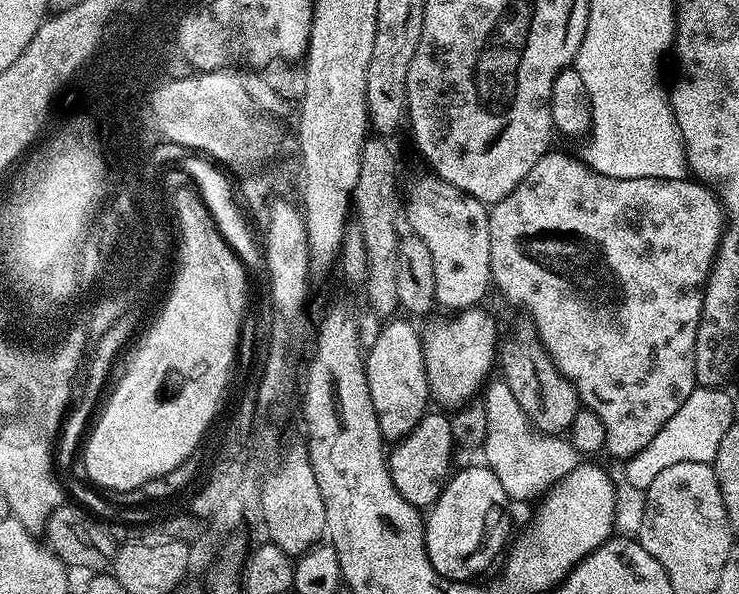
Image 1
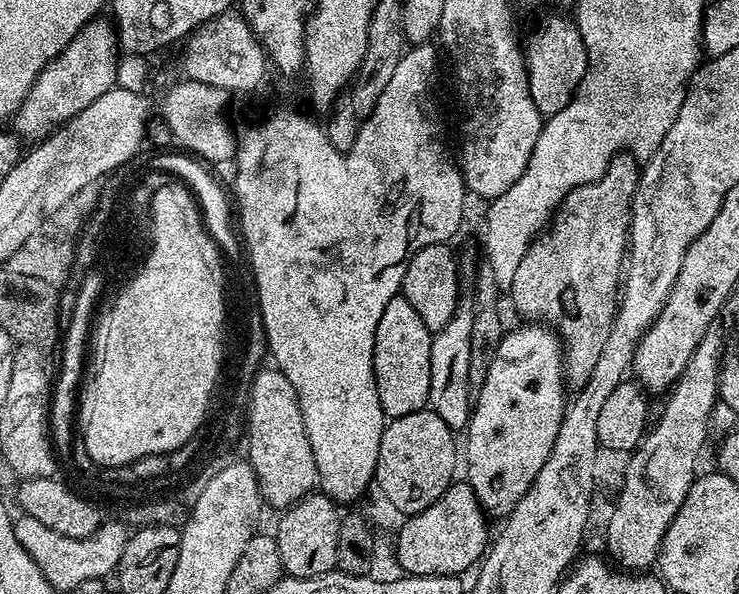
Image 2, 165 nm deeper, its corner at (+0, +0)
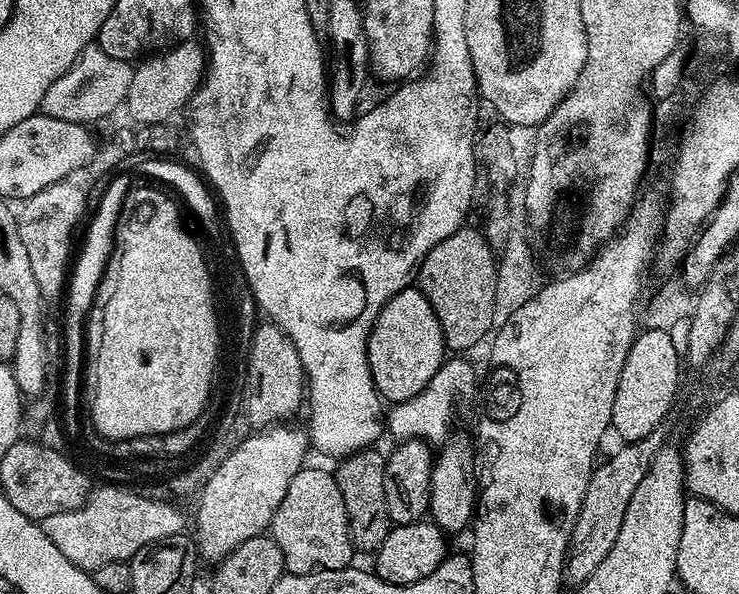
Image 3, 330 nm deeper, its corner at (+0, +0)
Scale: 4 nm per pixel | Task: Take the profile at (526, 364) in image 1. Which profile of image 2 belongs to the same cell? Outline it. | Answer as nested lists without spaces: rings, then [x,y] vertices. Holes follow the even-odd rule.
[[[621,154],[612,160],[600,180],[570,190],[570,194],[566,194],[560,204],[559,215],[551,221],[547,230],[541,231],[532,241],[526,258],[522,258],[514,274],[510,289],[513,306],[524,315],[525,321],[543,322],[558,329],[558,335],[566,349],[564,379],[571,387],[573,384],[573,389],[576,390],[586,383],[590,374],[594,374],[594,366],[598,366],[600,351],[610,338],[612,321],[616,318],[618,301],[622,295],[622,277],[626,271],[626,253],[630,247],[632,195],[636,192],[641,171],[641,165],[635,156]]]

